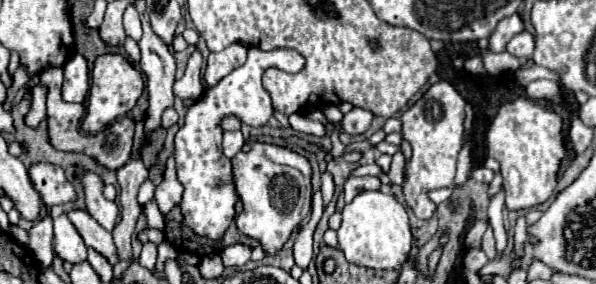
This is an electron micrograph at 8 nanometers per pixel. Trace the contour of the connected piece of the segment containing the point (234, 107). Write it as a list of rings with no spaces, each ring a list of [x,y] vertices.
[[[256,47],[248,49],[248,61],[226,75],[216,87],[208,89],[194,107],[188,109],[184,125],[176,135],[176,171],[178,181],[184,187],[182,195],[182,223],[190,227],[196,235],[217,240],[226,233],[228,225],[234,219],[234,203],[238,199],[232,183],[230,183],[230,159],[222,153],[222,129],[220,121],[233,115],[241,122],[252,127],[262,127],[272,115],[272,103],[268,91],[262,87],[262,73],[268,67],[280,67],[287,73],[298,73],[304,67],[304,57],[290,49],[276,51],[260,51]]]

